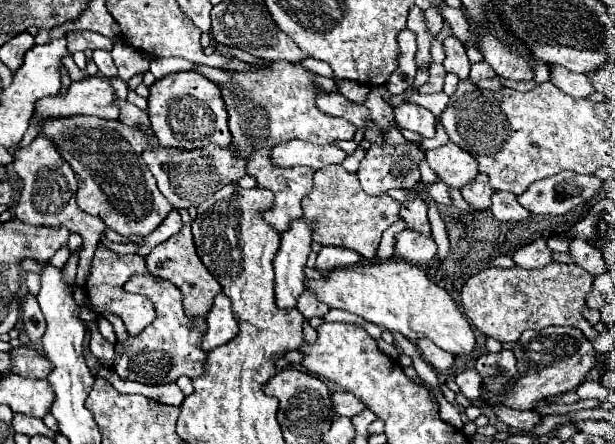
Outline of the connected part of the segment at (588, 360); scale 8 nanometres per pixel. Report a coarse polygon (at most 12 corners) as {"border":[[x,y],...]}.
{"border":[[572,327],[524,331],[520,379],[502,397],[518,411],[572,391],[596,365]]}

